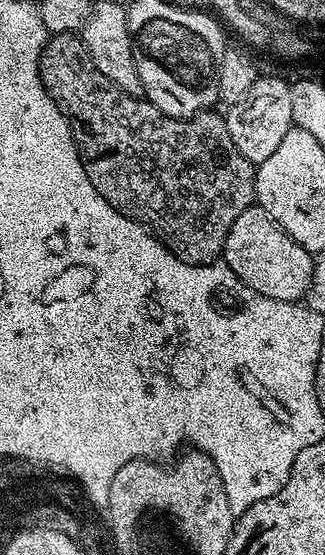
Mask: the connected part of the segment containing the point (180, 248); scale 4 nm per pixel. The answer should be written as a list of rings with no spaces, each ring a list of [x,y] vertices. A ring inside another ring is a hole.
[[[76,35],[49,36],[48,44],[44,46],[44,51],[40,54],[39,62],[41,70],[38,74],[38,80],[44,85],[45,94],[52,98],[52,103],[59,107],[61,114],[70,122],[70,135],[76,141],[78,159],[83,164],[89,164],[89,168],[86,170],[92,175],[94,180],[92,185],[97,191],[118,212],[124,213],[151,230],[176,257],[180,257],[191,265],[206,265],[215,262],[223,254],[226,235],[230,231],[234,219],[238,219],[238,215],[242,215],[242,211],[253,208],[256,200],[256,165],[244,158],[239,153],[238,148],[235,147],[234,140],[230,137],[230,131],[227,130],[225,118],[220,115],[215,117],[215,112],[212,111],[187,119],[171,117],[163,113],[158,107],[154,107],[152,102],[143,96],[130,96],[126,91],[120,90],[113,81],[106,79],[106,75],[102,75],[102,71],[98,71],[98,67],[94,67],[94,59],[90,59],[88,48],[84,46],[83,40]]]

